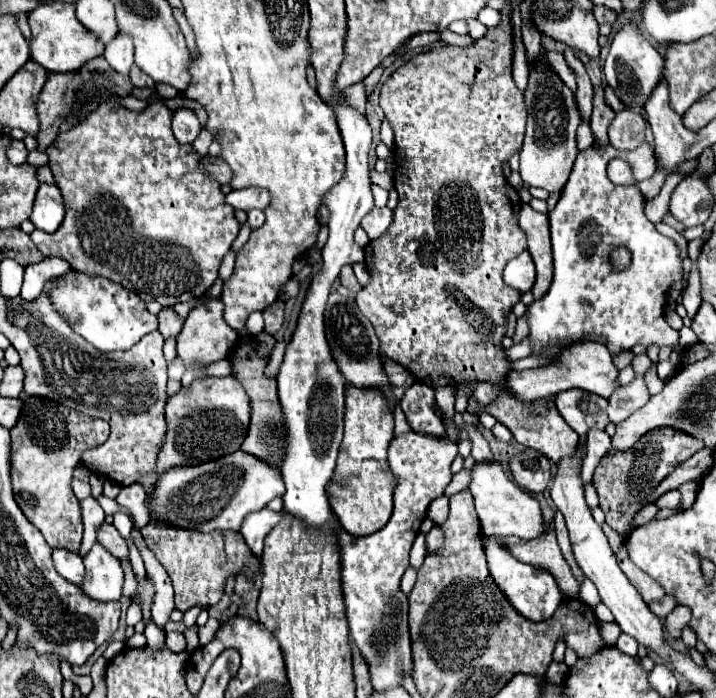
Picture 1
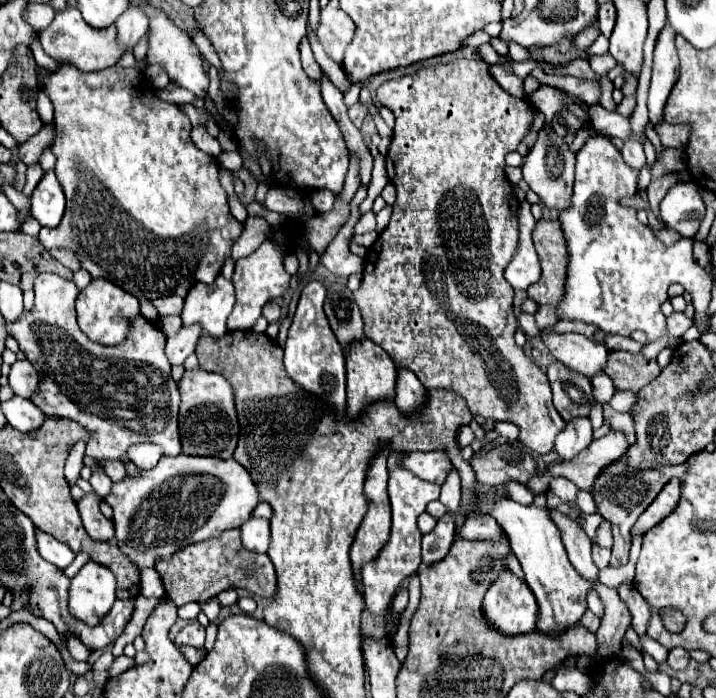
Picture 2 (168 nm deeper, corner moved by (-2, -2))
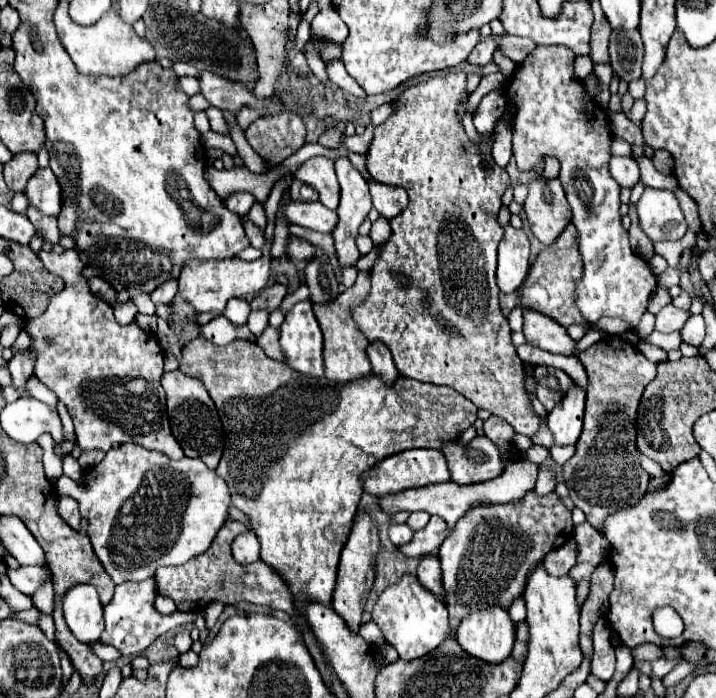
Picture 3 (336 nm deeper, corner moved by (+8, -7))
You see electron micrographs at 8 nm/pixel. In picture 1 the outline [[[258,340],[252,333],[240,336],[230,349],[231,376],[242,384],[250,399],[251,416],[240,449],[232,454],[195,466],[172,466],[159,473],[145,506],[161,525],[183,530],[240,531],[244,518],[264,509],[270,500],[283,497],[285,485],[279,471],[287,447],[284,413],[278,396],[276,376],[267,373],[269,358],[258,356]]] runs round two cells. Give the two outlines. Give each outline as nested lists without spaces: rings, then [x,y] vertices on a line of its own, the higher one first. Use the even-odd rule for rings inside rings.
[[[252,333],[248,336],[240,336],[230,349],[228,359],[231,364],[231,376],[242,384],[248,399],[250,399],[251,416],[246,433],[240,449],[251,456],[272,465],[273,468],[280,468],[283,451],[287,447],[286,426],[284,413],[278,396],[276,376],[267,373],[269,358],[258,356],[258,340]]]
[[[239,449],[217,460],[163,470],[144,502],[149,516],[161,525],[211,533],[214,530],[240,531],[246,516],[264,509],[270,500],[283,494],[285,485],[279,469]]]

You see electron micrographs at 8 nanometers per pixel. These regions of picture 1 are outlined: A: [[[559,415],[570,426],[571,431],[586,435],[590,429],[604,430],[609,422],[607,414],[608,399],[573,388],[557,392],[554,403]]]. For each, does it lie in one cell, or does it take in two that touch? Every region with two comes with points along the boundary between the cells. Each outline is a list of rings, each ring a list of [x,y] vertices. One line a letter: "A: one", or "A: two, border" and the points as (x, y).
A: one

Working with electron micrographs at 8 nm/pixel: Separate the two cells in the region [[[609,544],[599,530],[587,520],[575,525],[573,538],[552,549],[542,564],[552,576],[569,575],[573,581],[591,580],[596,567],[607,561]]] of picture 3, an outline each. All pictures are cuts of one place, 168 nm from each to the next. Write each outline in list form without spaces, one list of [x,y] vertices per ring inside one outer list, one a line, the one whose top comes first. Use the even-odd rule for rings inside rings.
[[[587,520],[580,525],[575,525],[573,538],[577,542],[579,554],[577,565],[572,567],[567,575],[576,582],[582,579],[591,580],[595,568],[607,561],[608,541]]]
[[[574,538],[568,540],[565,545],[552,549],[544,557],[542,564],[545,570],[552,576],[567,575],[577,565],[578,546]]]

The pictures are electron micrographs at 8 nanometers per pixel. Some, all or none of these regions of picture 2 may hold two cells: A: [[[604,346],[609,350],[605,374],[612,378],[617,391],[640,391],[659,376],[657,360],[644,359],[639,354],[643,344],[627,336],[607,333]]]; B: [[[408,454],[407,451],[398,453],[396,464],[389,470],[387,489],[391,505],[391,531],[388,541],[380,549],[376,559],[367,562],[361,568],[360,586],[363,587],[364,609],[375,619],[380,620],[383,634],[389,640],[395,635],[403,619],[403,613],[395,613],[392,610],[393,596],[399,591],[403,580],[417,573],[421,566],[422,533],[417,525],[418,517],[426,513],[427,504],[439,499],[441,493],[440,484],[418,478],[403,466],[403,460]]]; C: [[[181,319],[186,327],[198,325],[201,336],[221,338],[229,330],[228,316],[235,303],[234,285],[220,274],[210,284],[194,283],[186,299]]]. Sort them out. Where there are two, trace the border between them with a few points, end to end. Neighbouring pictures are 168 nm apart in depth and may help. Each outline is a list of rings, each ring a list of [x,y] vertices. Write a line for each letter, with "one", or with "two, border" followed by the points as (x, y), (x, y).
A: two, border (609, 352), (612, 350), (624, 350), (638, 354)
B: one
C: one

